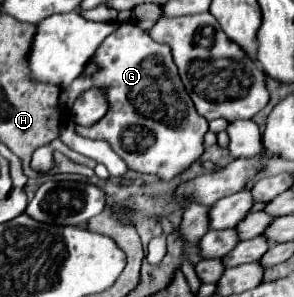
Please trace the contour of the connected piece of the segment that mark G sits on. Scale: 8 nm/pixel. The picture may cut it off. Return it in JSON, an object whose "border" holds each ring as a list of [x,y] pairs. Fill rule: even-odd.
{"border":[[[121,23],[117,27],[117,31],[111,33],[101,43],[93,61],[99,63],[103,69],[97,75],[80,75],[69,87],[63,89],[59,96],[59,106],[70,109],[78,96],[87,89],[99,87],[105,91],[106,97],[109,99],[109,111],[105,113],[105,117],[97,125],[91,125],[89,129],[83,129],[81,133],[85,133],[89,139],[109,141],[113,151],[121,159],[125,159],[125,163],[131,171],[151,173],[151,175],[157,175],[163,181],[175,179],[177,175],[187,171],[195,161],[199,161],[199,157],[205,151],[203,137],[205,137],[209,127],[207,127],[207,121],[201,115],[197,115],[195,105],[193,105],[191,97],[187,95],[181,79],[179,79],[177,67],[175,67],[173,57],[171,57],[171,49],[167,45],[155,43],[135,23]],[[141,105],[143,105],[143,113],[137,111],[137,107],[141,107]]]}

